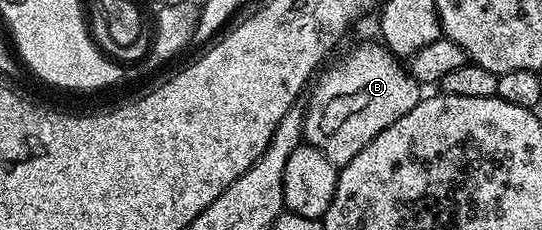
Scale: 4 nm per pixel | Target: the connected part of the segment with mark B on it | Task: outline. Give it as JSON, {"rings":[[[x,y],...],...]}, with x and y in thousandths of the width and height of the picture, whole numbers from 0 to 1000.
{"rings":[[[708,187],[666,191],[644,226],[592,352],[587,343],[568,404],[570,457],[561,457],[561,622],[594,657],[620,722],[635,722],[685,617],[721,530],[736,530],[751,478],[780,430],[779,370],[755,317],[753,291],[727,243]]]}

